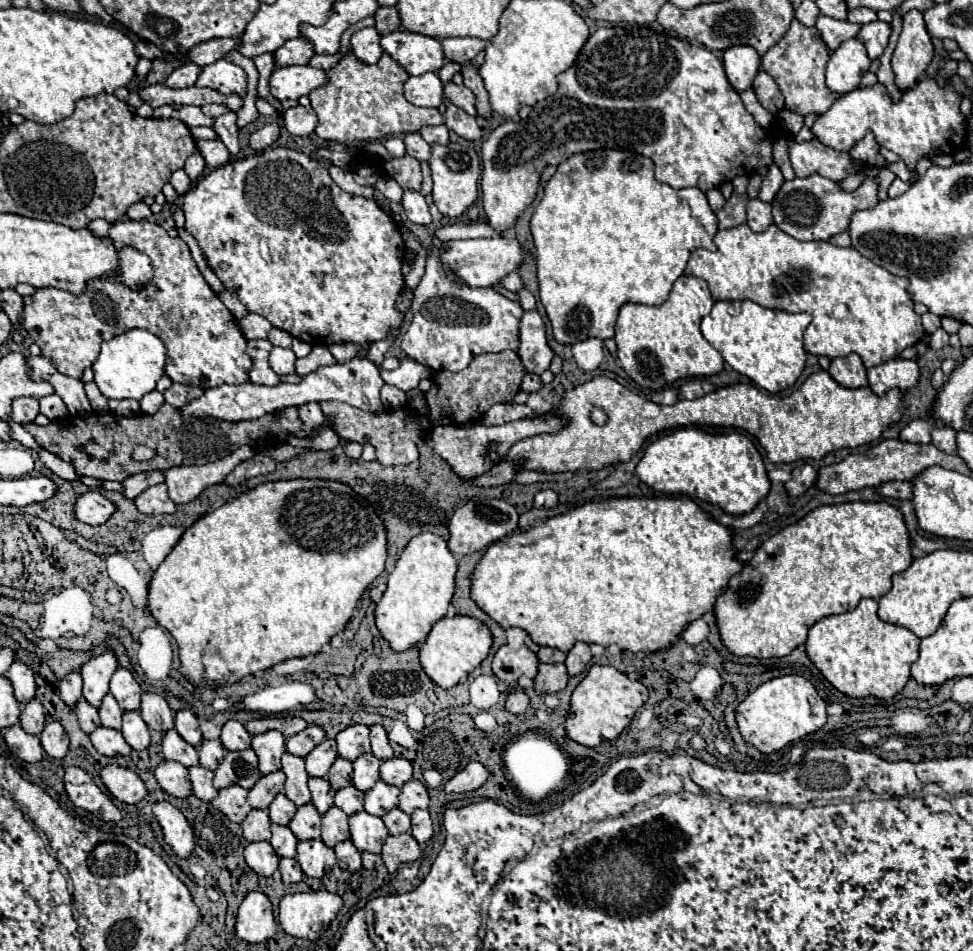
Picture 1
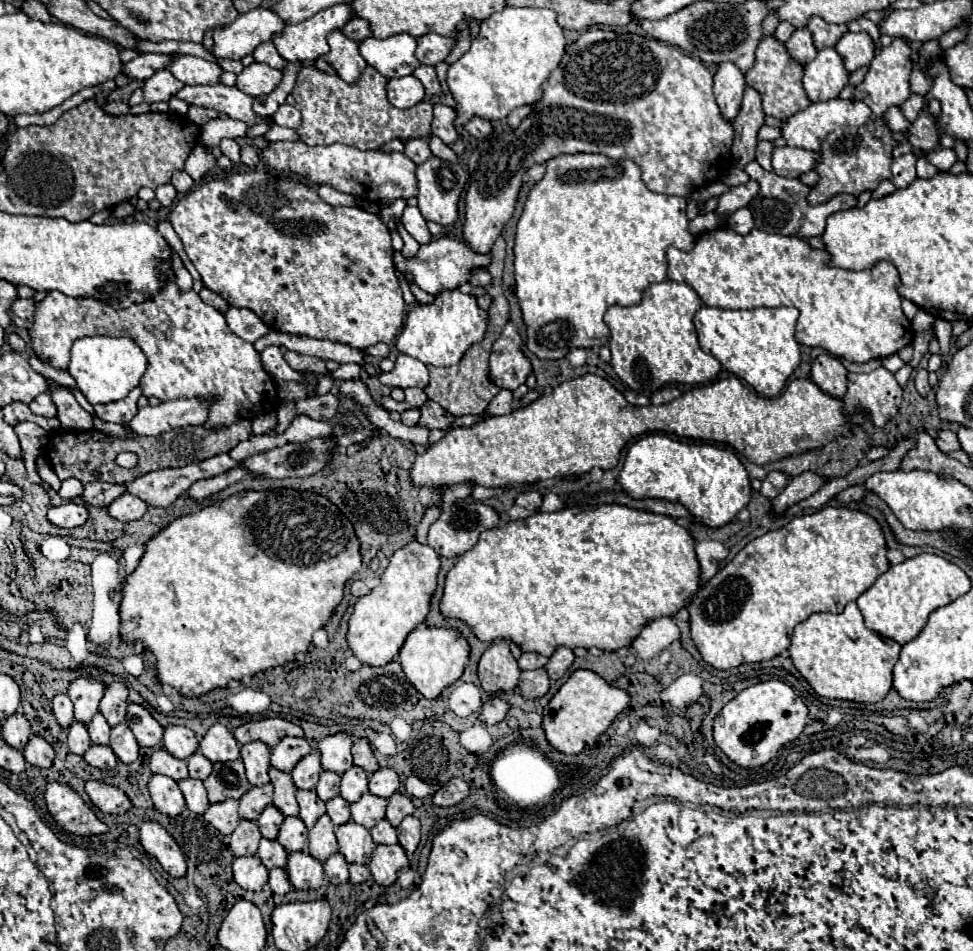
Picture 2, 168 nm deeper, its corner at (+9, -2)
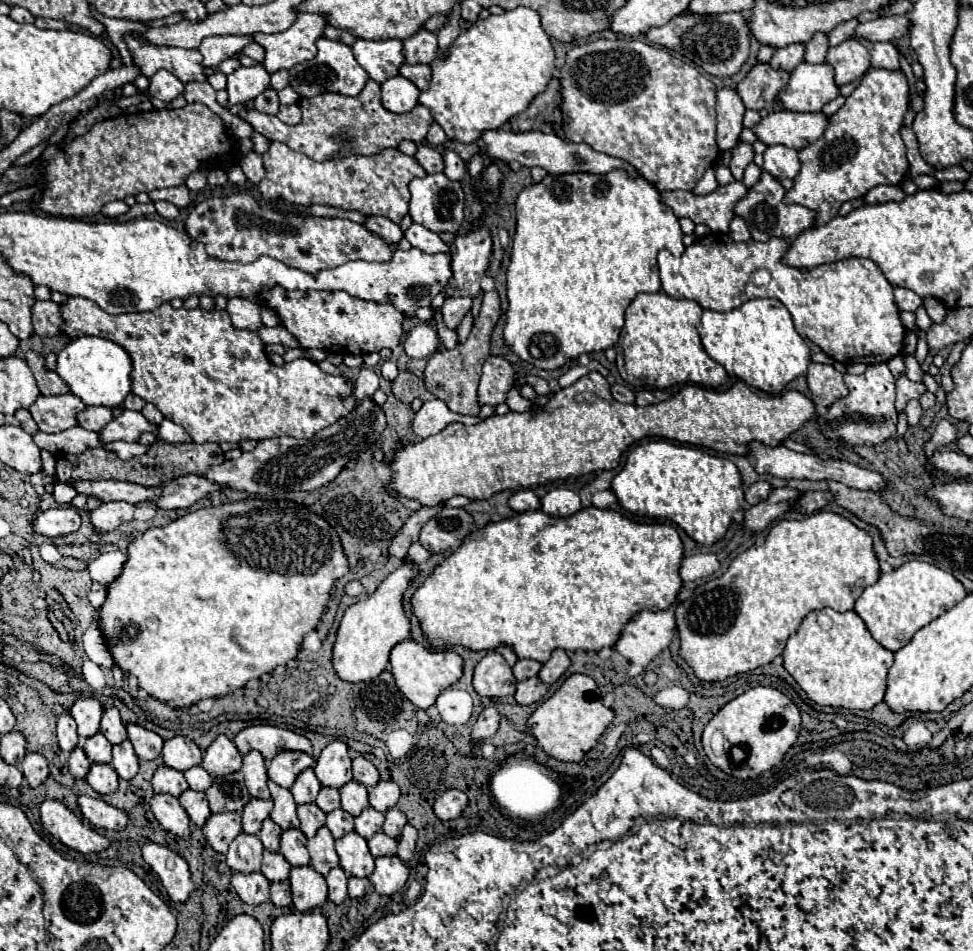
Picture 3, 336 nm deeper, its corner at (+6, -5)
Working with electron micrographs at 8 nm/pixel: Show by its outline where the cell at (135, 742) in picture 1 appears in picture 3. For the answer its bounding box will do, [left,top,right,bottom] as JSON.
[111,739,139,779]

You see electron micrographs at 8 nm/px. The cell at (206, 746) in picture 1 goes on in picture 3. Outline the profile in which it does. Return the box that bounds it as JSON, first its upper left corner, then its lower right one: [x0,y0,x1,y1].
[185,765,213,791]

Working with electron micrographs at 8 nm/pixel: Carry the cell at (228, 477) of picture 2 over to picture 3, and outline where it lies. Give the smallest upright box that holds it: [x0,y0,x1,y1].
[157,475,223,509]

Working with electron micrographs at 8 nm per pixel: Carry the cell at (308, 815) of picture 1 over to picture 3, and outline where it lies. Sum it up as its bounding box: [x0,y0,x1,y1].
[281,829,309,865]

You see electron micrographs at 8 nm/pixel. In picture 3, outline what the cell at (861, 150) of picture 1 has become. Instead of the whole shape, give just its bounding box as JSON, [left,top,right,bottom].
[783,67,909,225]

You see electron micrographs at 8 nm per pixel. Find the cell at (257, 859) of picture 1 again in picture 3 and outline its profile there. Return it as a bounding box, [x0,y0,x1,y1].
[231,871,269,905]

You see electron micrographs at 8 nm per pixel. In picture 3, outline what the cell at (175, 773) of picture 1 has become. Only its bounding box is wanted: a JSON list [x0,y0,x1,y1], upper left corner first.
[149,793,189,837]

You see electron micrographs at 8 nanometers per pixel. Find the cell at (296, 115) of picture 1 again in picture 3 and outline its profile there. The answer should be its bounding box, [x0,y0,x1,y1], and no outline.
[277,105,301,125]

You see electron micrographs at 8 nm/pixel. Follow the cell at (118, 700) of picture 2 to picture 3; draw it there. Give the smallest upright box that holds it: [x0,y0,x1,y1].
[101,707,127,745]

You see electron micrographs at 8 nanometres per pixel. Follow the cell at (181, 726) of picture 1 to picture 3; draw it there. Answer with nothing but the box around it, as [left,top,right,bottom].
[163,737,203,771]

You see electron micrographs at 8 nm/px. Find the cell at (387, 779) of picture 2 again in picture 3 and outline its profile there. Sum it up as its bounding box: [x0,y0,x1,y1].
[369,781,399,813]

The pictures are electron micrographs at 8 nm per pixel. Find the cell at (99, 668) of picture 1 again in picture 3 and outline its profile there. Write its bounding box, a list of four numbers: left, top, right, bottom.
[69,695,103,737]

